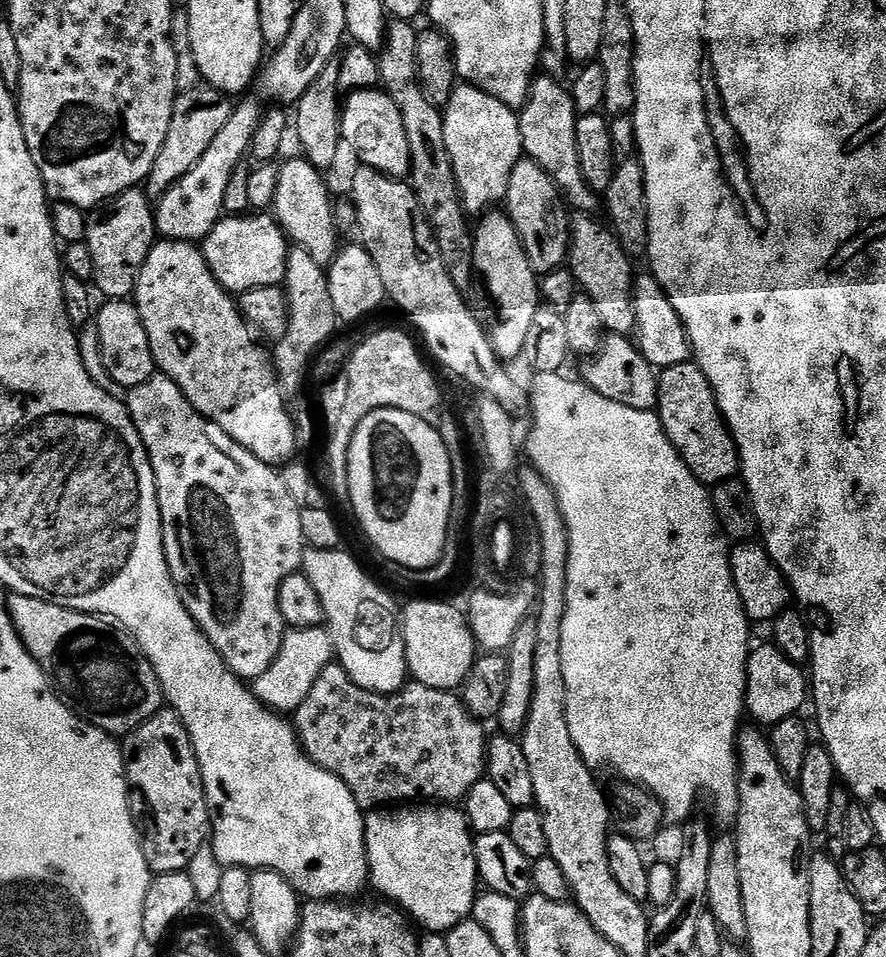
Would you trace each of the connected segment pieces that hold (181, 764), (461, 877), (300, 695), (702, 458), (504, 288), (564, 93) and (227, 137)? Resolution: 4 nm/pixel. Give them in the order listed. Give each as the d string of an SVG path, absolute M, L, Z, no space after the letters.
M163 711L156 712L153 716L151 713L122 740L124 773L128 775L128 783L135 791L136 788L140 791L141 798L148 803L148 808L152 811L152 833L146 836L142 847L148 868L157 876L191 869L193 858L200 848L205 847L210 836L208 799L204 793L202 774L198 766L198 758L194 754L194 746L190 742L190 734L183 722L176 717L175 712Z
M396 806L391 810L369 811L364 821L371 887L376 887L385 901L403 910L432 934L447 934L454 926L469 919L478 895L476 842L467 815L458 809L456 806Z
M327 627L311 628L305 632L285 631L280 657L272 663L270 670L266 670L266 674L251 681L251 690L264 707L277 714L294 714L298 706L306 702L306 694L314 690L314 682L318 682L322 670L326 670L326 666L333 663L333 660L332 636Z
M695 362L679 364L659 373L658 415L664 433L686 462L686 466L705 486L724 484L737 479L740 455L728 423L716 405L716 395L702 370Z
M489 210L479 217L478 223L480 225L475 225L472 237L474 266L479 283L484 283L484 292L493 308L492 317L486 320L488 337L501 360L519 361L524 355L526 334L530 334L534 314L542 307L542 284L534 266L530 266L530 258L526 258L522 238L507 211Z
M540 74L533 79L532 89L528 92L528 100L524 107L519 109L520 129L522 130L522 146L524 156L533 160L560 188L560 194L575 211L580 214L595 213L595 208L601 207L601 197L582 178L582 166L578 166L578 142L574 142L574 130L576 129L576 103L572 101L572 93L559 80L553 80L547 74Z
M244 100L233 107L230 118L214 142L210 142L210 150L198 158L198 166L190 170L166 194L162 194L154 204L156 213L156 231L165 240L187 240L189 242L203 242L214 230L216 223L225 215L224 199L226 198L226 186L234 174L237 166L245 163L252 147L252 139L260 125L265 109L260 108L256 100Z

